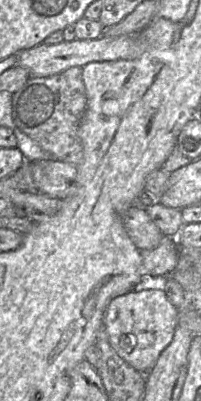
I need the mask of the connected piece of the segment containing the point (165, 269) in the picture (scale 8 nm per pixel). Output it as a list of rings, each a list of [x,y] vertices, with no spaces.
[[[163,236],[157,247],[140,251],[144,274],[169,276],[180,266],[176,237]]]

